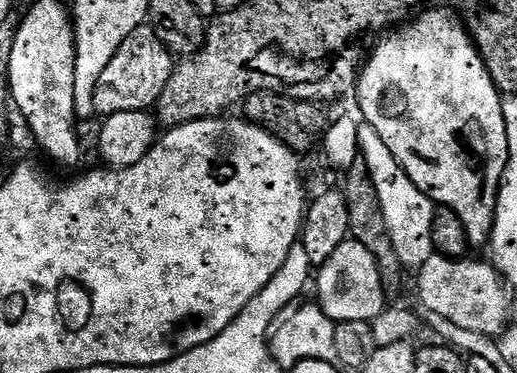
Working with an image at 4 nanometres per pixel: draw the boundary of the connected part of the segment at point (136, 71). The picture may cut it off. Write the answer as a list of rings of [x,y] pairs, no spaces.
[[[150,23],[138,25],[97,79],[93,95],[96,114],[109,118],[121,111],[147,111],[158,106],[161,91],[165,91],[174,70],[173,54],[161,43],[154,27]]]

